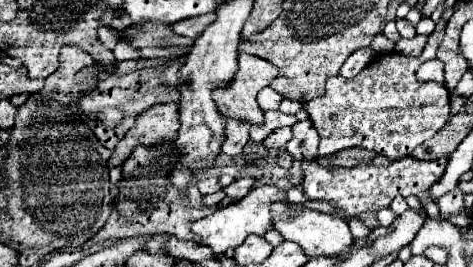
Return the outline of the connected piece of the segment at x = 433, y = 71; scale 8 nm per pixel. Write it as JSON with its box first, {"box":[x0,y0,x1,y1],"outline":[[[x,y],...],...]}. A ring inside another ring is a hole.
{"box":[416,59,444,85],"outline":[[[432,59],[432,61],[424,61],[418,71],[416,71],[418,81],[436,81],[440,85],[444,85],[444,65],[440,59]]]}

